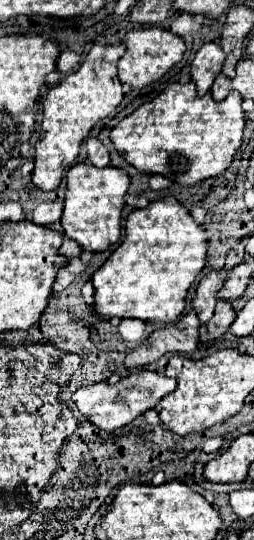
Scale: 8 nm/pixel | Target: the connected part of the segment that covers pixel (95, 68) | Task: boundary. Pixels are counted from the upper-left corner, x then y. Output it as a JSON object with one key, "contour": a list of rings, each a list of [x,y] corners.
{"contour":[[[121,44],[93,46],[81,66],[49,90],[43,102],[43,138],[37,144],[33,170],[33,184],[41,190],[55,190],[61,184],[63,174],[73,166],[73,160],[79,154],[83,138],[101,118],[109,116],[121,104],[123,86],[117,78],[117,60],[123,52]]]}

